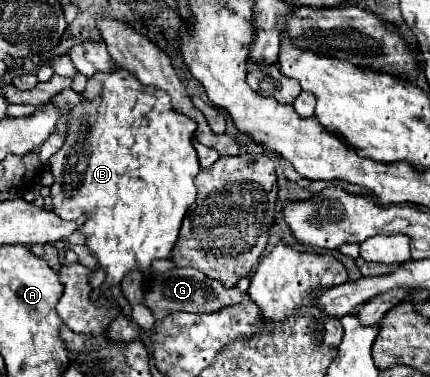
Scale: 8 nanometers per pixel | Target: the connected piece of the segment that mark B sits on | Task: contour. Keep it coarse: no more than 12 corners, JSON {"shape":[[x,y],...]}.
{"shape":[[131,71],[89,77],[53,211],[107,273],[169,259],[197,123]]}

